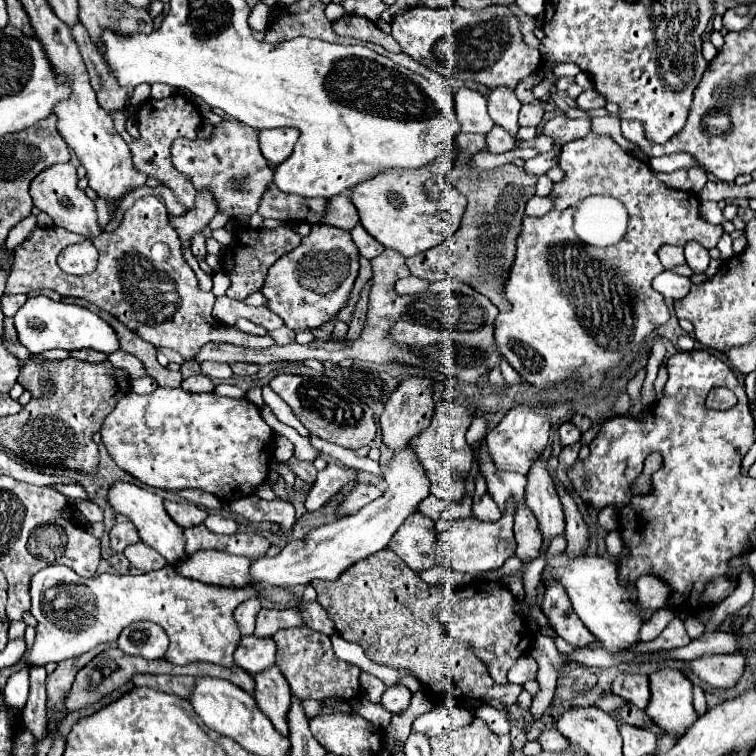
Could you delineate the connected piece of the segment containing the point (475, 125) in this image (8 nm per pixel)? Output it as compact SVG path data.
M459 89L455 95L457 117L463 133L483 133L493 129L493 119L487 113L487 99L475 89Z

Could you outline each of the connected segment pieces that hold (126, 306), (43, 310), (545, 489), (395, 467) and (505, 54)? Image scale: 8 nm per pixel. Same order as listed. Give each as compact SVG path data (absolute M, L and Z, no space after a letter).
M141 197L129 207L123 215L121 225L113 233L101 233L95 237L95 247L99 251L99 265L93 273L87 275L69 275L61 273L57 265L57 255L63 247L83 243L83 237L77 233L69 233L67 229L57 227L35 227L31 235L15 247L15 269L11 271L5 287L5 295L17 295L17 293L29 293L35 289L53 289L61 297L81 297L93 305L97 305L101 311L107 311L115 315L123 325L127 325L133 333L137 333L141 339L149 341L155 347L171 347L175 349L183 361L191 361L197 351L211 341L226 342L243 347L271 347L275 345L273 337L257 337L249 333L239 333L236 326L227 327L215 323L211 309L215 303L213 293L203 293L197 285L197 277L193 269L187 265L187 261L181 255L181 241L177 233L173 233L173 227L169 225L169 217L165 211L165 205L157 197Z
M49 297L27 299L27 303L15 315L15 327L21 345L25 345L35 355L47 349L95 349L105 355L111 355L119 349L119 339L115 331L99 315L77 305L51 301Z
M533 461L531 471L527 475L525 503L533 511L539 523L539 531L545 541L551 541L553 537L563 533L565 529L563 507L555 491L553 479L541 461Z
M409 445L395 453L385 465L385 493L363 507L359 513L351 517L341 517L333 523L321 525L305 535L305 539L289 541L277 557L261 557L253 563L251 575L259 585L307 585L315 579L335 581L345 569L355 565L357 561L381 551L387 547L395 531L403 525L403 521L417 511L417 505L429 495L429 479L417 461L417 455Z
M417 5L391 21L391 35L403 53L431 71L447 79L473 79L491 89L497 85L515 89L521 79L541 67L541 53L527 47L517 17L505 5L489 5L481 11L467 11L457 5L441 9Z

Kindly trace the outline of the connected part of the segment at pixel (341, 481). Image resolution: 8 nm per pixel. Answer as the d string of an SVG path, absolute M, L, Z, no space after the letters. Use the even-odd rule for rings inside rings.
M335 463L327 465L323 471L317 473L317 479L307 493L307 499L305 499L307 511L313 511L325 505L349 481L355 483L355 469L343 469Z

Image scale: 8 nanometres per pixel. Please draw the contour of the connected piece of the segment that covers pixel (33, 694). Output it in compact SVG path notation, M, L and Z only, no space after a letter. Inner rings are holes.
M37 665L37 669L31 669L31 691L29 691L29 699L21 711L23 723L39 741L43 741L47 737L47 731L45 731L45 725L47 725L47 719L45 719L45 713L47 713L45 677L47 677L45 667Z

